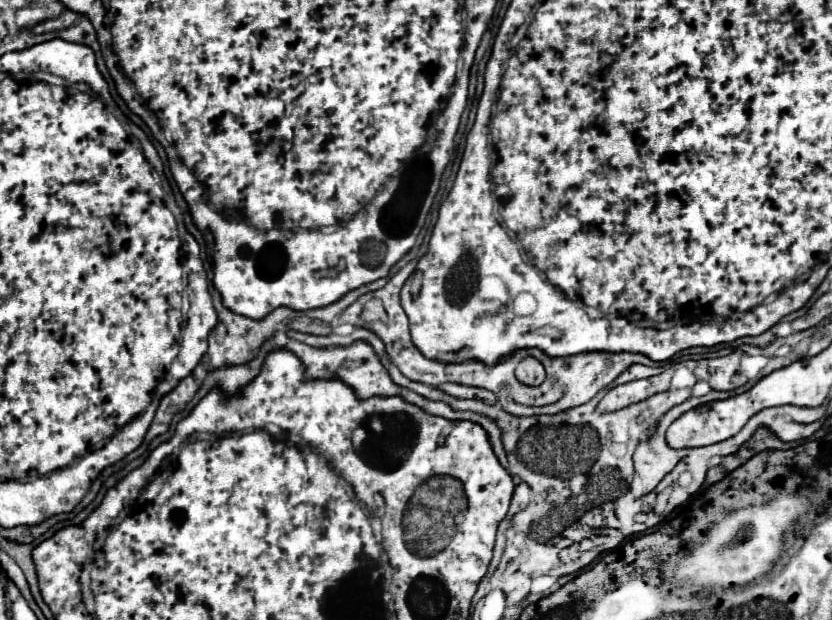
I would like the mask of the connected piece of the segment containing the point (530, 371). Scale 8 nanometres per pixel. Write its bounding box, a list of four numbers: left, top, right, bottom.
[516,356,546,386]

